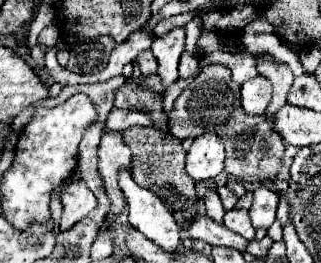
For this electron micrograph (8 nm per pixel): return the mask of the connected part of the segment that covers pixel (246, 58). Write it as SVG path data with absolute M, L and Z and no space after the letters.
M222 50L218 52L210 52L206 56L198 58L198 66L206 66L206 64L226 64L232 70L232 78L238 84L244 84L248 78L256 78L258 70L256 70L256 60L250 52L242 52L242 54L224 54Z

